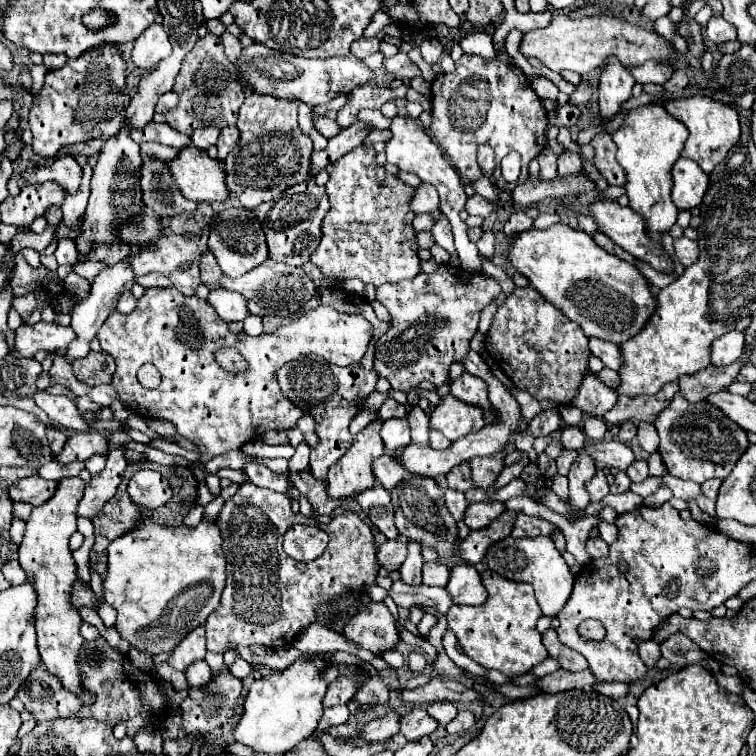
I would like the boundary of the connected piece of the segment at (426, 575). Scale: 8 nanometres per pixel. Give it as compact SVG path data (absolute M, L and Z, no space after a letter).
M439 561L423 563L423 583L445 587L449 583L449 567Z

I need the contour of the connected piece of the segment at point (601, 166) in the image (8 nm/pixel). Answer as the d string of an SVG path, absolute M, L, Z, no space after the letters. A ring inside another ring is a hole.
M597 135L591 141L591 145L597 151L597 155L593 159L597 171L607 179L609 185L621 185L623 187L627 183L627 179L625 179L623 167L615 159L615 145L613 145L611 135Z

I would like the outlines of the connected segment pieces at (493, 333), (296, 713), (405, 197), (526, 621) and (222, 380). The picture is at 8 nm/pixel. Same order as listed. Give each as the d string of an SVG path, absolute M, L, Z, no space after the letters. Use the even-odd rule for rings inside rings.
M515 287L497 309L487 333L487 353L505 371L505 375L537 401L551 399L559 405L571 405L587 373L589 347L583 329L569 321L561 309L549 303L533 287Z
M313 653L311 657L299 657L285 671L273 671L267 677L257 679L247 697L245 713L237 723L233 737L263 753L287 753L307 739L323 715L323 697L327 693L327 681L321 673L331 665L327 653Z
M359 145L325 167L329 173L329 183L325 185L331 203L329 215L337 215L337 233L319 243L311 255L311 263L317 265L325 277L339 281L357 277L363 283L379 287L419 275L421 261L411 227L415 213L409 209L413 187L397 175L387 173L377 163L375 153L373 145Z
M483 571L481 573L483 585L487 585L487 601L481 607L463 607L463 605L453 605L447 613L447 627L457 635L457 641L467 657L471 657L475 663L479 663L485 669L497 669L507 677L519 677L523 673L529 673L535 665L545 661L549 657L547 649L541 643L541 633L537 631L537 619L543 615L535 595L533 587L529 583L515 583L503 577L497 577L497 573Z
M169 287L169 289L147 289L145 295L139 299L137 307L129 315L111 311L107 321L101 325L97 339L103 351L109 353L117 363L117 371L113 375L113 387L119 393L119 399L127 403L135 415L171 421L185 439L189 439L199 447L203 459L207 461L229 449L239 449L255 435L261 437L267 431L293 429L297 419L303 417L301 409L297 409L297 405L293 405L287 397L283 397L277 379L273 377L273 373L281 365L309 353L325 357L329 363L335 365L353 365L355 361L361 361L361 357L365 355L367 345L371 341L371 333L373 329L369 321L365 321L365 317L339 313L333 307L319 305L317 309L303 313L301 317L297 317L295 321L273 333L261 333L259 337L249 337L247 333L241 331L235 335L227 329L227 323L223 323L213 313L213 309L209 309L207 301L195 295L193 297L181 295L177 293L177 289ZM219 347L237 347L239 353L247 359L249 369L237 375L223 371L213 357L213 353ZM145 363L153 363L161 373L161 383L157 389L143 389L137 381L137 369Z

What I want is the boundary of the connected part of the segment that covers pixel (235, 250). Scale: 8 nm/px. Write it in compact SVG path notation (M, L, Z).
M231 207L231 209L219 211L213 217L213 223L209 225L207 245L215 255L221 271L231 279L241 277L243 273L255 269L257 265L261 265L261 261L267 259L267 245L265 245L265 233L261 229L261 223L257 215L245 207Z

